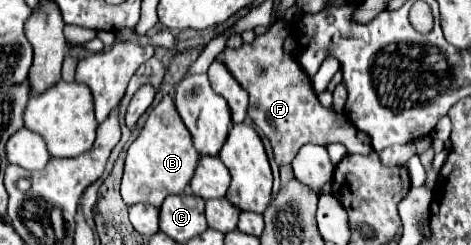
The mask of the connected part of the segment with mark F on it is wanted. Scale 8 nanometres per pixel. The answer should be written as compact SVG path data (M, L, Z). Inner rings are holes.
M275 21L267 33L257 35L253 43L243 43L239 49L225 47L217 61L221 61L235 81L249 93L249 119L257 129L261 129L273 147L275 161L279 165L287 165L297 155L299 147L305 143L315 145L329 145L329 143L343 143L349 153L371 153L371 145L357 143L357 129L349 123L343 113L331 113L321 107L317 95L311 89L311 79L299 67L293 55L283 51L283 39L289 35L287 21Z

